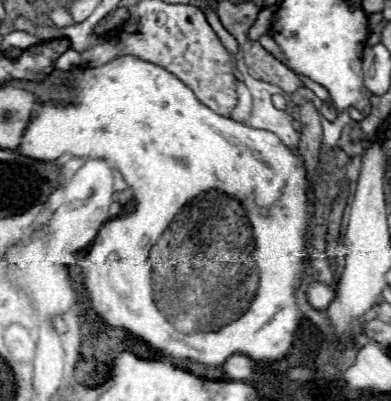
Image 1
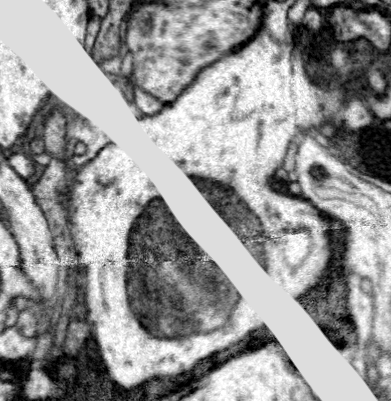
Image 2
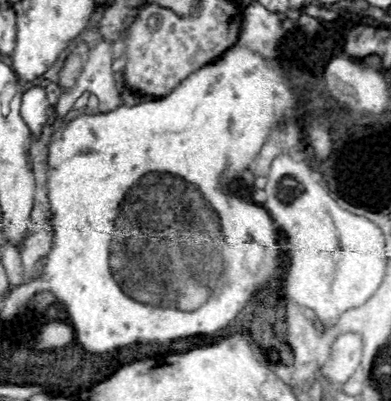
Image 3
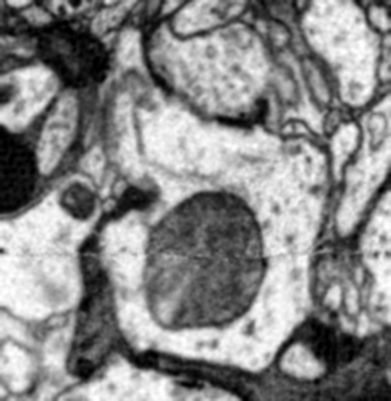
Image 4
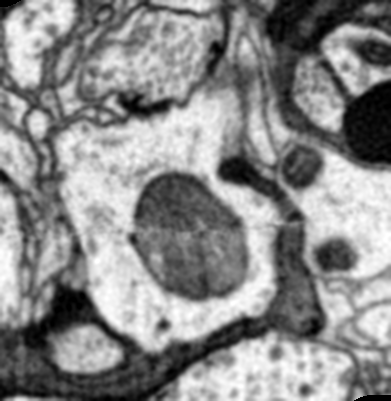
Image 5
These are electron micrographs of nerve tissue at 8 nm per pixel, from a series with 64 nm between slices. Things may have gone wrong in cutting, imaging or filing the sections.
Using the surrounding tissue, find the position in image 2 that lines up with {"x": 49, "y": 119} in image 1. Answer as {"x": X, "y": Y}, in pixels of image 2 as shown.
{"x": 338, "y": 89}

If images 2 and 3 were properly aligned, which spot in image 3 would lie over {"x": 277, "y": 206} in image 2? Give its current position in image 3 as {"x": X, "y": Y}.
{"x": 241, "y": 212}

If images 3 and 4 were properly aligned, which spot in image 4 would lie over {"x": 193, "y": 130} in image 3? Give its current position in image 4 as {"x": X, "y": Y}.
{"x": 178, "y": 150}

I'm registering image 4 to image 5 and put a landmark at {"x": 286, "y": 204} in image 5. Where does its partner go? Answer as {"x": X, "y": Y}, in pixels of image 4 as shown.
{"x": 100, "y": 235}

